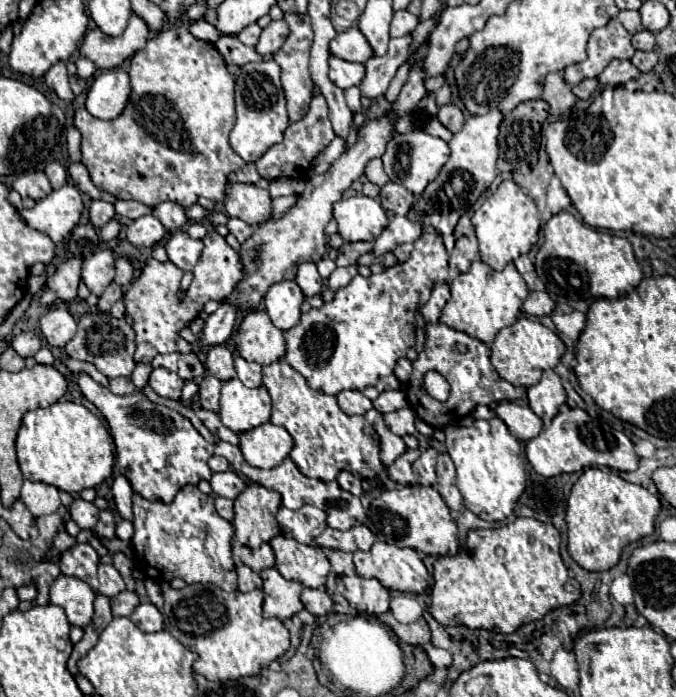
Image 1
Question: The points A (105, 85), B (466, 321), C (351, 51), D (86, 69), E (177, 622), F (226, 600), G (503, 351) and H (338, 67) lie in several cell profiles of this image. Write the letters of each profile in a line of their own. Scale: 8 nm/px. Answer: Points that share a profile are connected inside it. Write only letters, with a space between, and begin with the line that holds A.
A
B
C
D
E F
G
H

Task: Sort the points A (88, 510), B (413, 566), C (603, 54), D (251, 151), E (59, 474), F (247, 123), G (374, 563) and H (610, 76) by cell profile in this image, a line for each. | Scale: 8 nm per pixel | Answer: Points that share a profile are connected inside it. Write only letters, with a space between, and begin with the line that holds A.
A
B G
C
D F
E
H

